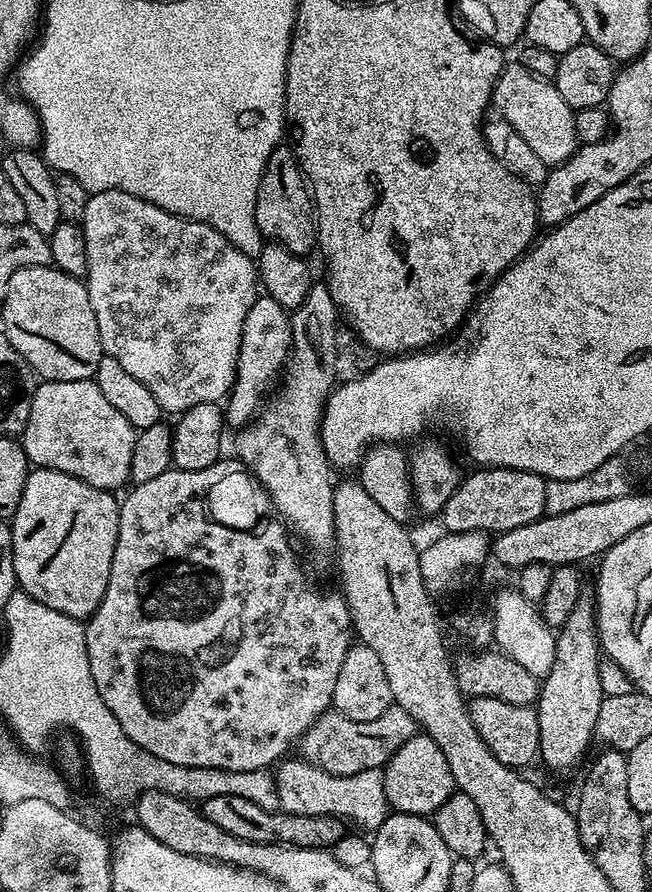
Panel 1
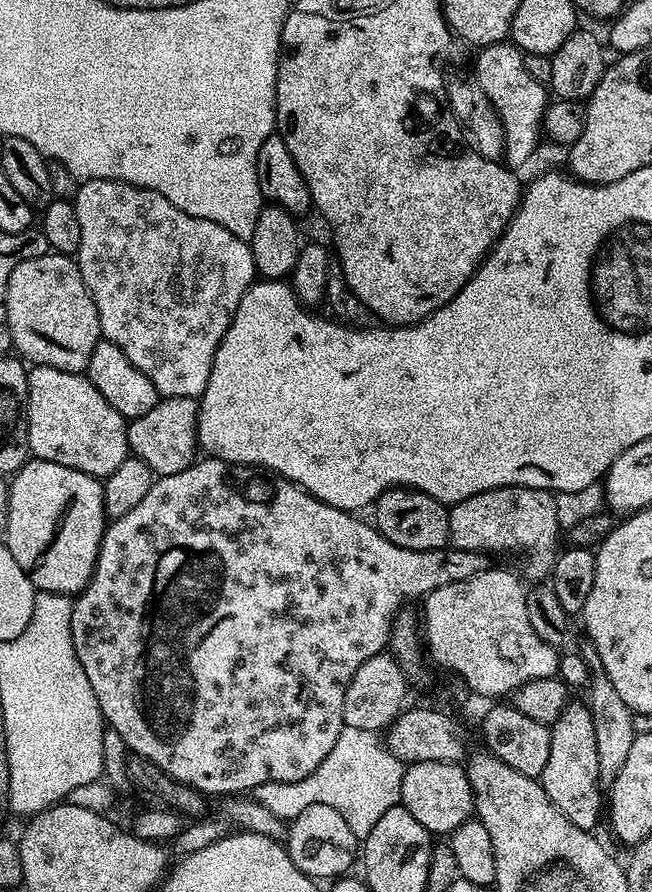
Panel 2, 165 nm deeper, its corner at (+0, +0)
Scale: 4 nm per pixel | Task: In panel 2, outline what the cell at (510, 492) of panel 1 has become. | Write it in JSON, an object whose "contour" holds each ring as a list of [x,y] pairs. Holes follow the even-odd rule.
{"contour":[[[502,486],[474,494],[448,508],[451,547],[467,552],[525,552],[529,556],[527,579],[544,582],[556,565],[556,535],[562,532],[558,522],[555,495],[544,488]]]}

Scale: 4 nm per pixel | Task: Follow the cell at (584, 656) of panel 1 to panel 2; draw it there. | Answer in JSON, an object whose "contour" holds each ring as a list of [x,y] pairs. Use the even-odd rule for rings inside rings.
{"contour":[[[569,703],[568,707],[564,709],[564,713],[550,727],[552,729],[550,762],[546,762],[546,770],[538,779],[544,785],[550,802],[554,802],[557,810],[566,814],[566,818],[570,818],[570,822],[574,822],[574,826],[589,830],[595,829],[595,824],[600,820],[600,804],[602,808],[602,796],[600,800],[602,785],[598,774],[598,746],[594,742],[592,712],[588,709],[587,703]]]}

